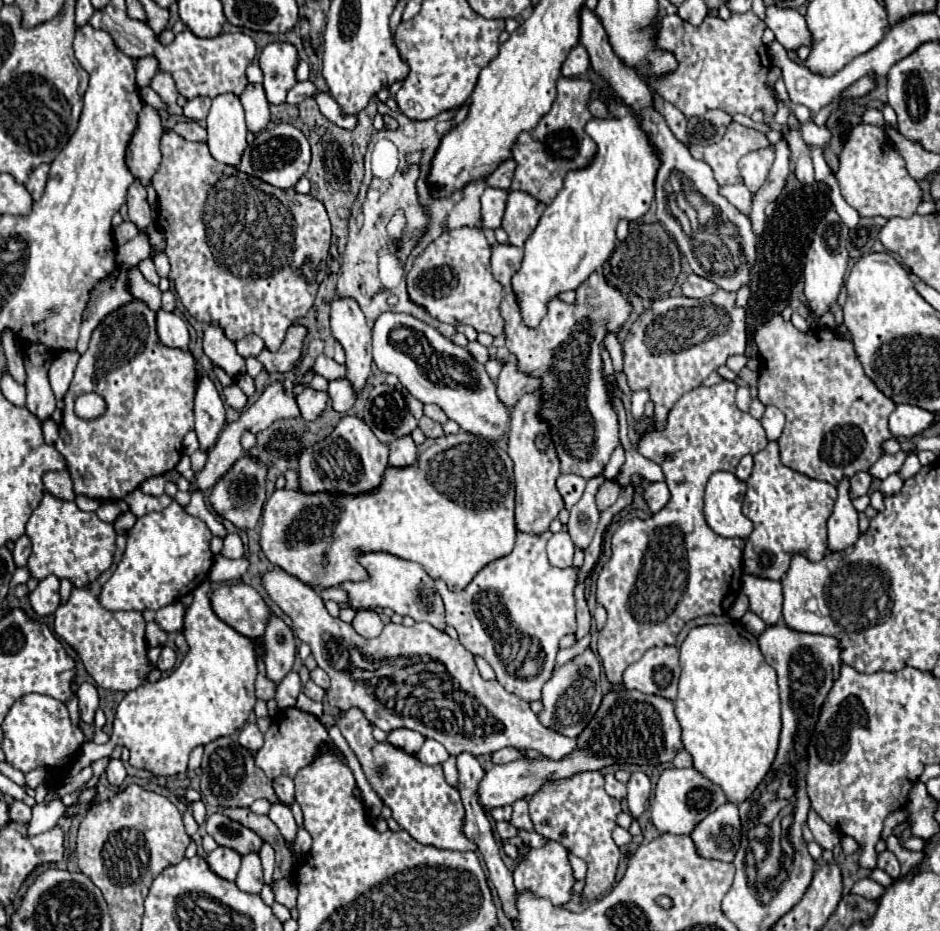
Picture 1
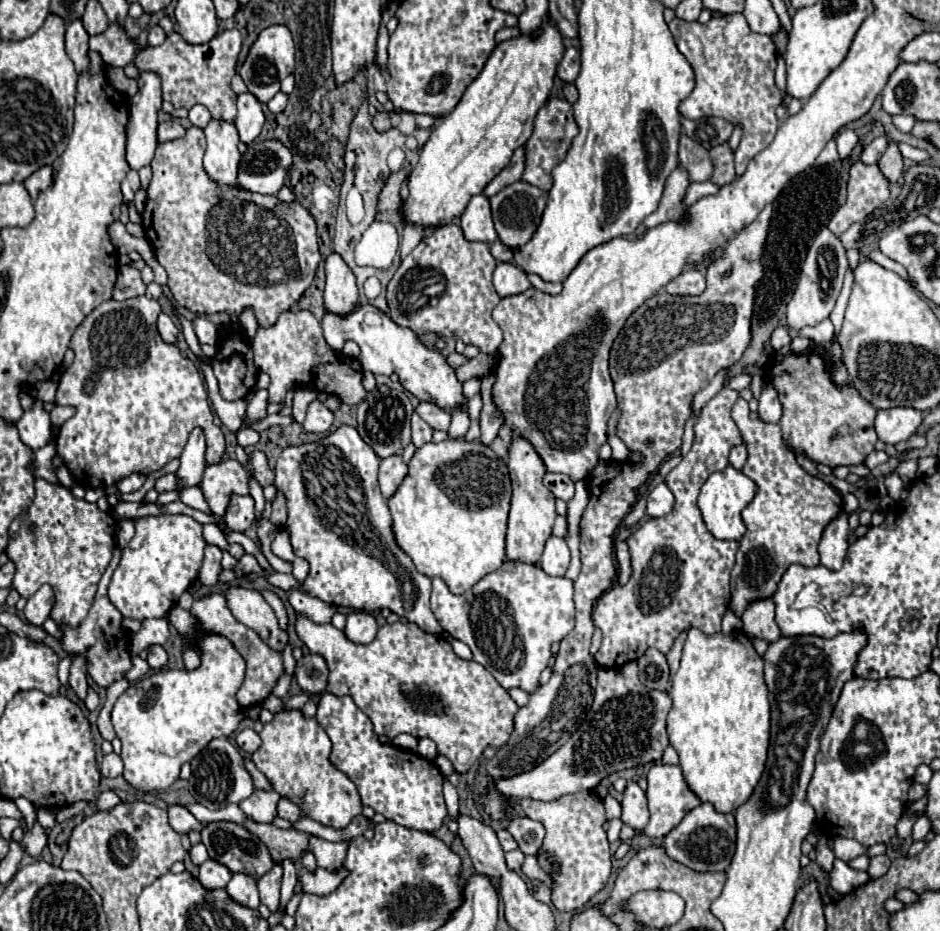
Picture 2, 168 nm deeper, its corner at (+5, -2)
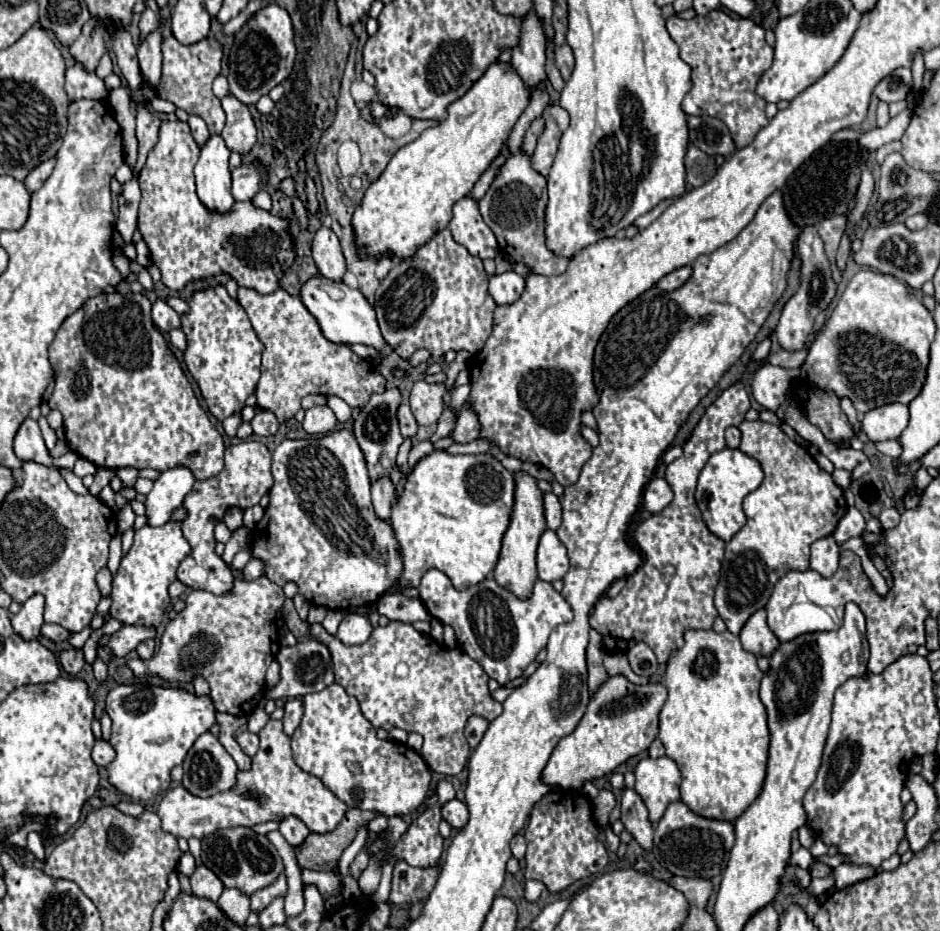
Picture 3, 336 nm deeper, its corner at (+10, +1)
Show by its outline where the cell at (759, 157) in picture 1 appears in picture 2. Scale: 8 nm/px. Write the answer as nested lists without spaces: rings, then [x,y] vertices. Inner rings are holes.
[[[742,14],[712,16],[708,24],[674,18],[668,28],[676,40],[678,50],[690,62],[696,80],[694,90],[686,100],[680,102],[678,110],[684,118],[690,120],[698,120],[704,116],[720,116],[732,124],[744,126],[744,144],[738,146],[734,162],[736,176],[742,176],[742,172],[746,172],[746,164],[758,152],[762,152],[762,148],[766,148],[770,140],[774,140],[774,134],[778,130],[778,118],[774,110],[776,106],[780,106],[782,96],[774,84],[776,48],[770,36],[752,32]]]

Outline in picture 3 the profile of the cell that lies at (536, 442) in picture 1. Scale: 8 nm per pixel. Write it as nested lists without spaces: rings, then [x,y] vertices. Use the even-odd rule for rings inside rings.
[[[517,471],[515,473],[515,507],[513,507],[513,515],[511,515],[511,525],[503,537],[503,549],[499,555],[499,563],[493,571],[493,579],[509,589],[515,597],[529,597],[529,593],[533,591],[533,583],[537,579],[537,567],[535,567],[535,551],[537,551],[537,543],[541,533],[547,529],[545,525],[545,515],[543,515],[543,493],[539,491],[535,477],[531,477],[525,471]]]

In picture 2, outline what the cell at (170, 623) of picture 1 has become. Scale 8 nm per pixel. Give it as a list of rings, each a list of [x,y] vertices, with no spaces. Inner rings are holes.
[[[150,618],[142,622],[142,628],[132,636],[130,642],[130,654],[136,656],[144,648],[154,646],[154,644],[164,644],[168,640],[168,620],[166,618]]]

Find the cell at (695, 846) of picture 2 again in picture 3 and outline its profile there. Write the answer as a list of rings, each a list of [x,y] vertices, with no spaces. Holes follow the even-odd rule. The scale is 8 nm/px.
[[[675,801],[667,807],[655,827],[655,859],[671,873],[679,877],[713,879],[723,873],[729,861],[731,847],[735,843],[735,831],[729,821],[715,821],[695,815],[685,803]]]

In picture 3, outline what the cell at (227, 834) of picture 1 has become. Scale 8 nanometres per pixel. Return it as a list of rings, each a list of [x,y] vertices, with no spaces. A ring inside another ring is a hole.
[[[245,827],[221,829],[205,837],[201,845],[203,845],[203,851],[201,851],[203,865],[211,869],[225,887],[239,889],[249,897],[257,889],[265,889],[265,885],[271,885],[273,881],[277,881],[277,877],[283,873],[283,861],[277,849],[271,845],[271,841],[265,835],[259,835],[253,829],[245,829]]]

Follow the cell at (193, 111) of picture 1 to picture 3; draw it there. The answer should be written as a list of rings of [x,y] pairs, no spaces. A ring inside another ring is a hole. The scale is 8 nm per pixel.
[[[191,115],[191,117],[189,117],[189,127],[191,127],[193,139],[197,141],[197,145],[199,145],[199,147],[203,147],[203,145],[205,145],[205,141],[211,137],[211,135],[209,135],[209,131],[207,131],[205,121],[203,121],[201,117],[197,117],[197,115]]]

